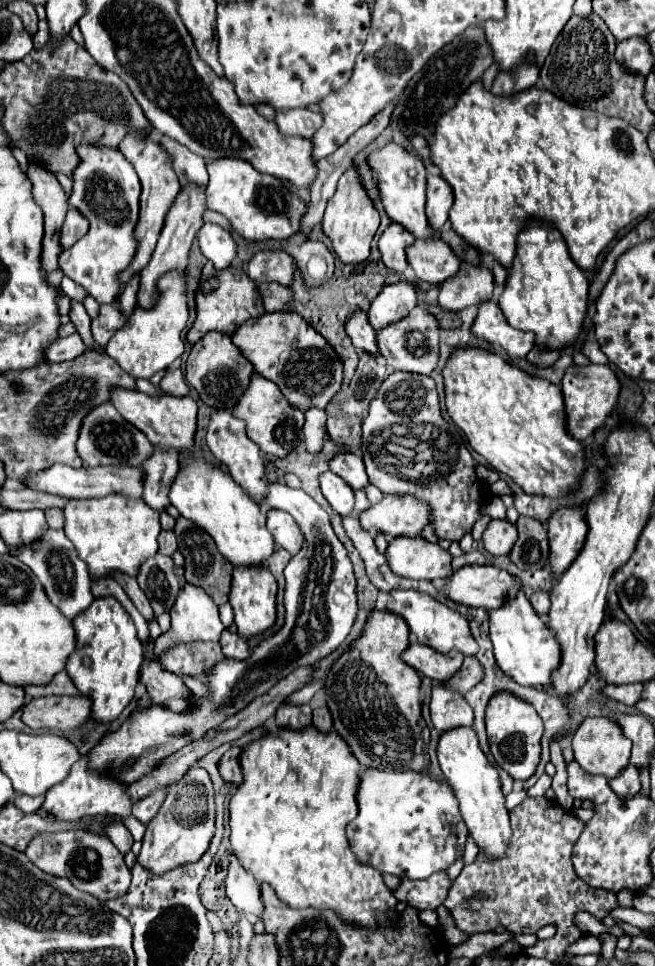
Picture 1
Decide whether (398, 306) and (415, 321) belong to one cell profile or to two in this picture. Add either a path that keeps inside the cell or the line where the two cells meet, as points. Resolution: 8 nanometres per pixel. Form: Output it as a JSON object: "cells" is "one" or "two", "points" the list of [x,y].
{"cells":"two","points":[[378,330],[392,322],[402,320],[414,308],[420,306]]}

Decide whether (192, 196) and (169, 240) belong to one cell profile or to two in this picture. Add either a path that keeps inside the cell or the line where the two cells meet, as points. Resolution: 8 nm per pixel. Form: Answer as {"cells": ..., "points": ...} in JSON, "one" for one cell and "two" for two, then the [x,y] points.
{"cells":"one","points":[[192,211],[173,223],[167,238]]}

